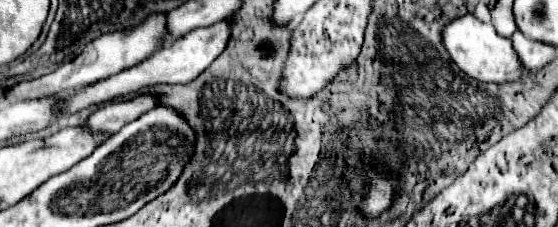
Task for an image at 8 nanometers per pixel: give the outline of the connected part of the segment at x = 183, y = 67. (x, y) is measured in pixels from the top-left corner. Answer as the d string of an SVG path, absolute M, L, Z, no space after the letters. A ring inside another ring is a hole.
M222 20L222 22L216 22L216 24L206 26L206 28L194 28L188 34L176 38L168 48L164 46L162 50L156 50L150 58L146 58L146 62L140 62L138 66L132 66L130 70L124 70L122 74L114 74L102 82L80 88L76 92L76 96L68 98L68 104L62 112L72 114L72 112L78 112L86 106L100 104L100 102L106 102L106 100L112 100L118 96L126 96L126 94L132 94L132 92L138 92L142 88L150 88L156 84L192 82L222 54L222 50L226 50L228 40L230 40L230 20Z

